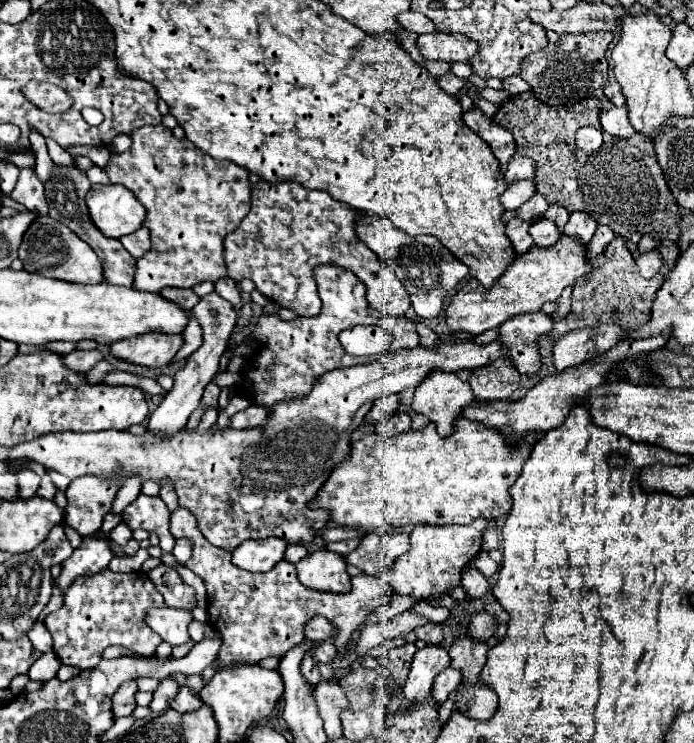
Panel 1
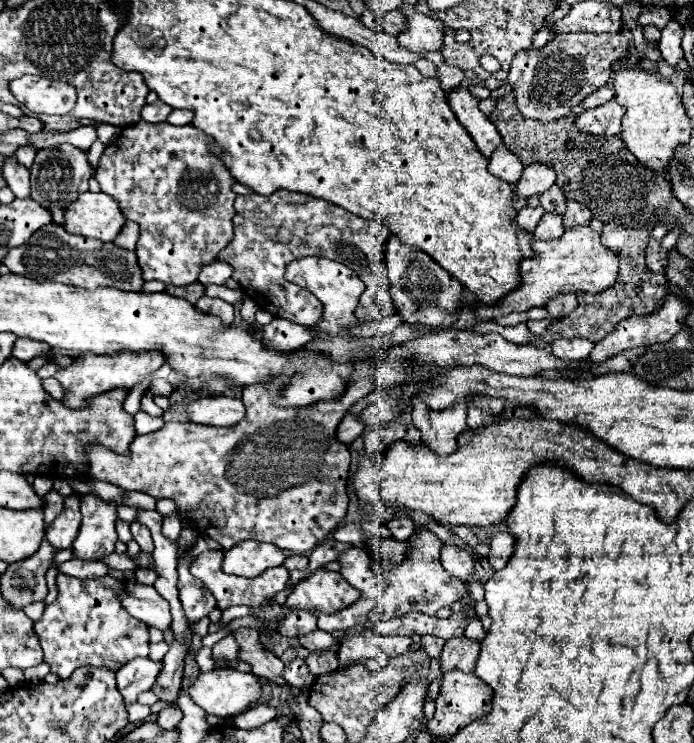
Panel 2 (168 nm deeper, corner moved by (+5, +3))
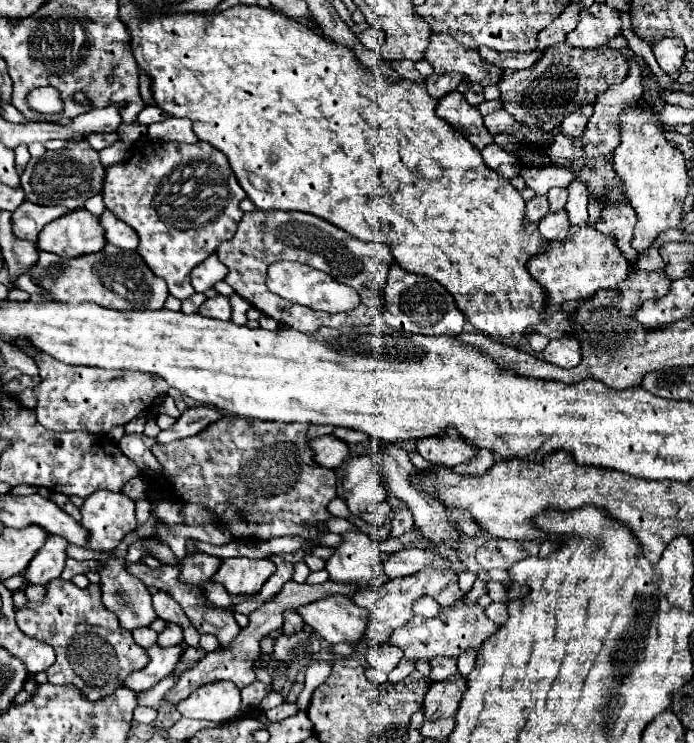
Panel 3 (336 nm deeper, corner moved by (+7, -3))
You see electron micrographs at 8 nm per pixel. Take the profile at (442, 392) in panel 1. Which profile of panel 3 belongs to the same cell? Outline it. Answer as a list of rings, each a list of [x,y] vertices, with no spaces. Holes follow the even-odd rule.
[[[454,428],[438,438],[418,438],[416,450],[430,464],[442,464],[448,468],[454,468],[456,464],[462,464],[474,456],[472,446],[460,434],[456,434]]]

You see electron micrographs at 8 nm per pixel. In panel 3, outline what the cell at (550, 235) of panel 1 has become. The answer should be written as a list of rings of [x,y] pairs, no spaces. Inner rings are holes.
[[[566,210],[548,212],[542,218],[542,222],[538,224],[540,236],[546,238],[546,240],[562,240],[562,238],[566,238],[568,228],[570,228],[570,224],[566,222]]]

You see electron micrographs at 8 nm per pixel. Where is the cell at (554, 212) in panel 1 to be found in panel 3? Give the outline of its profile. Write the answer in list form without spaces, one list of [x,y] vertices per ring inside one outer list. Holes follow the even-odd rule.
[[[554,188],[548,192],[548,202],[550,202],[550,212],[558,212],[558,210],[564,210],[564,204],[566,204],[566,196],[568,196],[568,190],[566,188]]]

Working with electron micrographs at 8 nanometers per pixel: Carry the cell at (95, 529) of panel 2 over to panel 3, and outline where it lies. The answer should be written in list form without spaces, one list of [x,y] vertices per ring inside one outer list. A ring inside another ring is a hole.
[[[98,490],[90,494],[80,506],[80,514],[80,524],[88,530],[90,550],[114,550],[138,526],[134,502],[122,492],[110,494],[108,490]]]

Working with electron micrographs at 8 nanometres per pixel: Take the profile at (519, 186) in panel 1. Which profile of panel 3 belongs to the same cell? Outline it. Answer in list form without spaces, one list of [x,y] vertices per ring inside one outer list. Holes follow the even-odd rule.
[[[546,166],[546,168],[522,168],[522,178],[528,188],[532,188],[536,194],[548,194],[550,188],[556,186],[568,186],[574,176],[564,166]]]

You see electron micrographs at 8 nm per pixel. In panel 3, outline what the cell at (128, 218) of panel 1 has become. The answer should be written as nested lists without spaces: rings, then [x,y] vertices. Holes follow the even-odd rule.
[[[76,208],[50,222],[36,244],[38,250],[62,254],[62,258],[98,252],[106,246],[100,218],[86,208]]]

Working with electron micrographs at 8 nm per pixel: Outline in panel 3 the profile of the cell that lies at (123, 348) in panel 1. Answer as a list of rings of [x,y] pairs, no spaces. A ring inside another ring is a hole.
[[[38,354],[38,368],[42,382],[34,388],[38,396],[38,422],[48,430],[72,432],[90,430],[94,434],[106,434],[118,424],[128,424],[138,414],[148,410],[154,398],[168,392],[168,382],[152,374],[140,374],[132,370],[108,370],[92,366],[70,366],[50,358],[48,354]]]

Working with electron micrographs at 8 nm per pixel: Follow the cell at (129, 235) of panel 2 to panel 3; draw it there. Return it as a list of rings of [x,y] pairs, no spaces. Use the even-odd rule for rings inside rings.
[[[104,210],[100,216],[100,222],[104,226],[106,232],[106,240],[118,248],[124,250],[136,250],[138,246],[138,234],[134,234],[134,230],[130,226],[126,226],[122,220],[114,218],[114,214],[110,214],[110,210]]]

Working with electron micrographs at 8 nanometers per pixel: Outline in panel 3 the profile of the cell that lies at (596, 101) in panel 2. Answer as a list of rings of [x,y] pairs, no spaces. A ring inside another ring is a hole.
[[[592,104],[582,106],[580,110],[576,110],[574,114],[570,114],[568,118],[564,118],[564,122],[560,124],[562,132],[564,132],[566,136],[576,136],[576,134],[582,134],[582,130],[584,130],[584,126],[586,126],[588,118],[592,116],[592,108],[594,108]]]

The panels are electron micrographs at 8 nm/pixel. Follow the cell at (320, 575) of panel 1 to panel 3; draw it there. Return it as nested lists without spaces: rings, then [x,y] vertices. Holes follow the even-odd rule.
[[[330,594],[318,602],[296,608],[304,624],[312,626],[330,644],[356,642],[366,632],[370,616],[366,610],[356,606],[350,596]]]

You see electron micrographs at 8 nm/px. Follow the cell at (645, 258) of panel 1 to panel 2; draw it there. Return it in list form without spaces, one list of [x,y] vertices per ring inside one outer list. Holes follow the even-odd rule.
[[[650,238],[648,250],[646,250],[646,266],[652,272],[660,272],[660,274],[664,274],[668,266],[668,250],[664,250],[662,244],[654,238]]]

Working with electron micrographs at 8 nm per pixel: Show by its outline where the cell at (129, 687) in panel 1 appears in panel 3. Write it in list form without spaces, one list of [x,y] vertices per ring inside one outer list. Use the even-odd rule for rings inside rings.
[[[158,644],[150,646],[146,650],[150,656],[150,662],[140,672],[132,672],[124,680],[124,686],[134,692],[142,692],[146,688],[152,688],[154,684],[158,684],[164,676],[168,676],[174,670],[182,650],[184,650],[182,646],[172,646],[172,648],[160,648]]]

